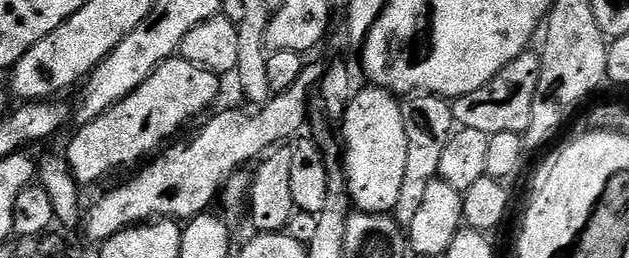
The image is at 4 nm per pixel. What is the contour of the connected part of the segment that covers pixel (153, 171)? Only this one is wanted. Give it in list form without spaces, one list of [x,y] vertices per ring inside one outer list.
[[[307,63],[292,90],[271,95],[251,116],[238,108],[230,108],[227,112],[215,111],[215,116],[200,134],[192,137],[187,144],[175,143],[170,146],[175,148],[167,147],[141,169],[143,172],[139,176],[100,197],[91,206],[90,213],[87,211],[84,216],[87,238],[105,242],[125,228],[133,228],[143,222],[189,222],[203,215],[209,209],[206,207],[219,199],[226,181],[244,166],[242,164],[289,141],[286,140],[289,136],[299,135],[297,132],[305,126],[306,111],[310,108],[310,88],[319,87],[323,73],[323,65]]]

